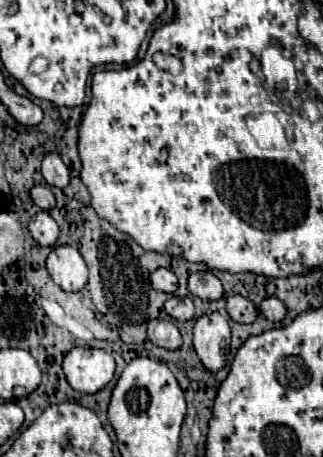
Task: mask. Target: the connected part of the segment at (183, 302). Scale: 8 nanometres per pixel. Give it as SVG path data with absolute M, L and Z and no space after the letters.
M169 296L169 300L165 302L165 310L171 318L179 320L179 322L187 322L195 316L195 306L191 302L191 298L179 298L179 296Z

